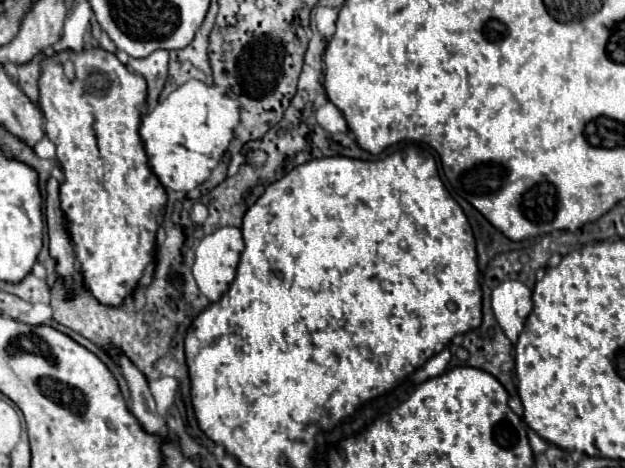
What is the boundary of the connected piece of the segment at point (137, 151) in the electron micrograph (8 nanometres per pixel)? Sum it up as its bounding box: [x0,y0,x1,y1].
[39,47,167,307]

